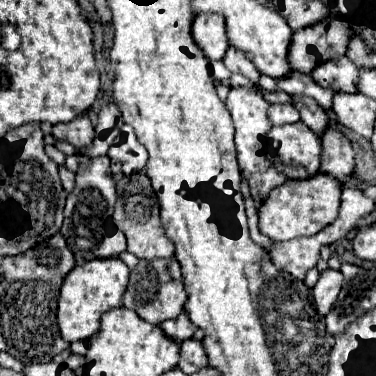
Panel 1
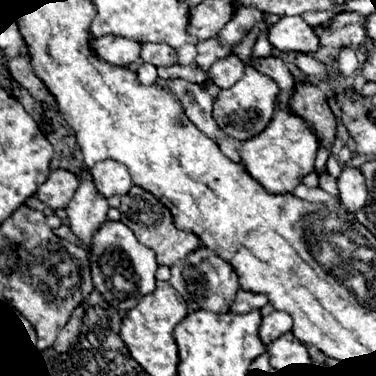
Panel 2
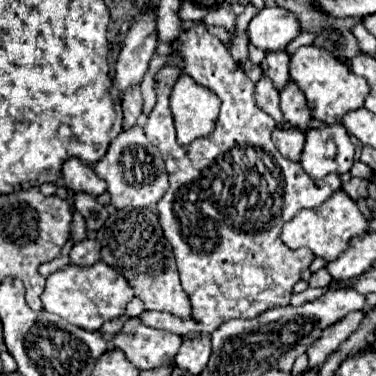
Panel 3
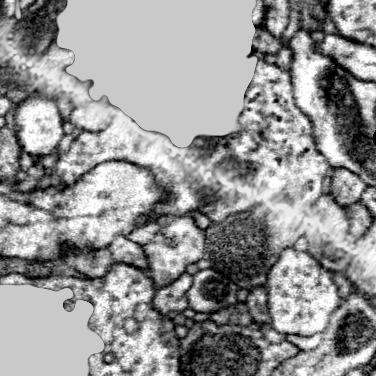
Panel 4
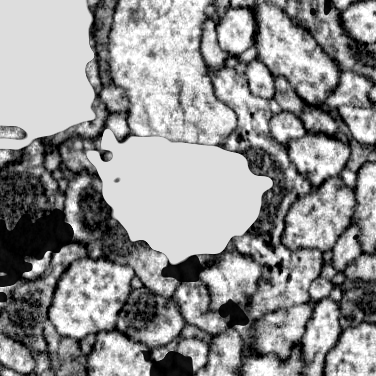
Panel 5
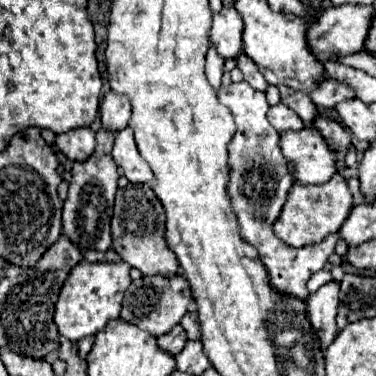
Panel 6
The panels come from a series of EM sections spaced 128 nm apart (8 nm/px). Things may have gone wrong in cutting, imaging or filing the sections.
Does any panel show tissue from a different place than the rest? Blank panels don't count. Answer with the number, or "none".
none

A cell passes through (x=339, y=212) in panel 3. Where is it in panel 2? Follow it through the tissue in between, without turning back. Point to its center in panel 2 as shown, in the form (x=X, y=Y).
(x=280, y=157)

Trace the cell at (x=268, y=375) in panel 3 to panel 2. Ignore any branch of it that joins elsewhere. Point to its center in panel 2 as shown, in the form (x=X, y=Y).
(x=288, y=355)

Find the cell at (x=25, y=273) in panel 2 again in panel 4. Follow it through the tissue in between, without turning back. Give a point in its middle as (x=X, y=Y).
(x=226, y=365)

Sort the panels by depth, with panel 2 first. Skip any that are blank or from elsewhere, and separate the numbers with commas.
2, 1, 6, 5, 4, 3

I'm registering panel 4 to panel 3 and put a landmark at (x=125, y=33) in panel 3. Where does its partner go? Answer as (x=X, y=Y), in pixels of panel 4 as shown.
(x=38, y=252)

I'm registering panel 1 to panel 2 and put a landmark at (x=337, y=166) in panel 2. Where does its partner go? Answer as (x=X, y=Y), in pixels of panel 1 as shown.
(x=328, y=243)

